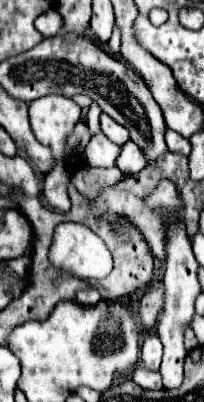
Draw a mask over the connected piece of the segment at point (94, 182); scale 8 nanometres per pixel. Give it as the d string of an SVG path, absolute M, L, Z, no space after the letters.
M82 167L82 171L76 171L74 173L74 185L76 185L76 189L84 197L88 197L88 199L98 197L104 189L114 187L122 179L126 179L126 175L118 167L112 167L112 169Z

